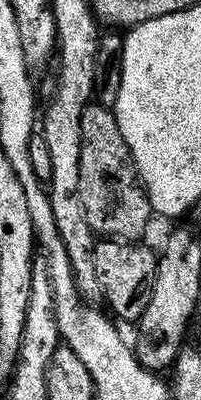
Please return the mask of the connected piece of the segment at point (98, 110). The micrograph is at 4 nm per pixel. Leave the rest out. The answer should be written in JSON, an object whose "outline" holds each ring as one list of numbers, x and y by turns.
{"outline":[[97,102,87,103,80,118,80,203,84,206,88,226,92,226,95,234,102,238,137,241,145,237,142,235,152,221,150,203,146,191,142,189,142,182,138,179,128,142,124,142,124,134,120,134,120,126,113,111,107,105]]}

